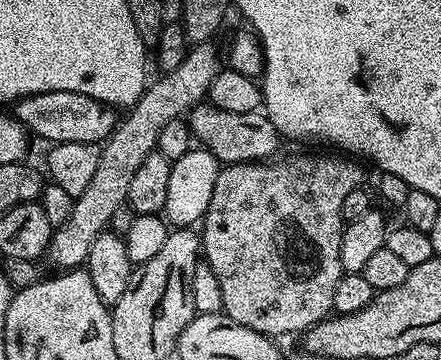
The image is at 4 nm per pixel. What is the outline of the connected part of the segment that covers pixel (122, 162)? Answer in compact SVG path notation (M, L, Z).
M213 42L192 45L175 70L158 75L158 80L146 87L141 97L126 111L129 113L123 116L109 138L100 145L99 166L95 166L91 183L83 194L74 199L71 218L54 227L47 253L47 260L57 267L54 269L77 270L84 265L87 254L91 254L91 242L95 242L95 238L99 238L99 234L112 225L115 210L127 203L131 178L135 178L139 166L147 162L150 154L157 151L163 126L182 119L208 97L211 82L215 82L223 70L223 56L219 48L217 52L215 45Z

